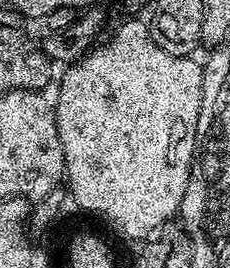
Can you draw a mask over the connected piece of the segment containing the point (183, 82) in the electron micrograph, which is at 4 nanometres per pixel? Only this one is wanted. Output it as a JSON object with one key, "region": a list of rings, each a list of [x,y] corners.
{"region":[[[146,21],[123,22],[115,30],[115,35],[99,47],[88,49],[81,58],[66,67],[63,79],[59,82],[59,95],[53,98],[57,136],[61,136],[61,152],[63,153],[63,169],[65,171],[65,186],[69,191],[70,201],[76,202],[83,210],[96,214],[104,223],[110,222],[123,226],[128,234],[156,233],[168,225],[172,217],[178,215],[181,200],[185,196],[185,188],[189,184],[191,165],[195,159],[195,137],[197,136],[197,120],[201,116],[201,100],[203,99],[203,66],[195,63],[194,57],[173,56],[165,52],[153,40],[151,27]]]}

